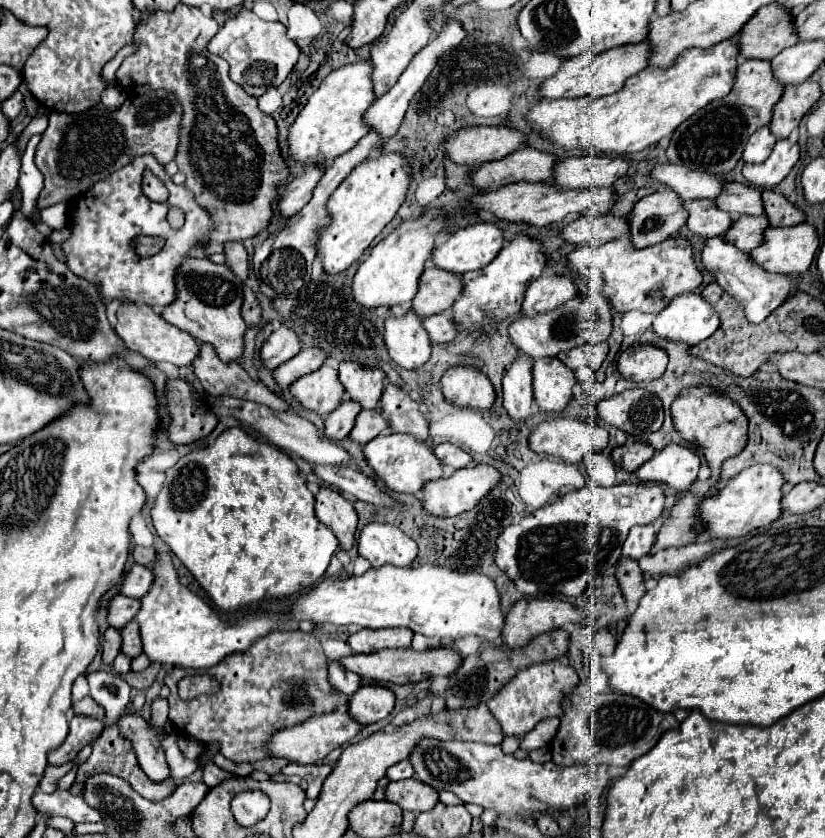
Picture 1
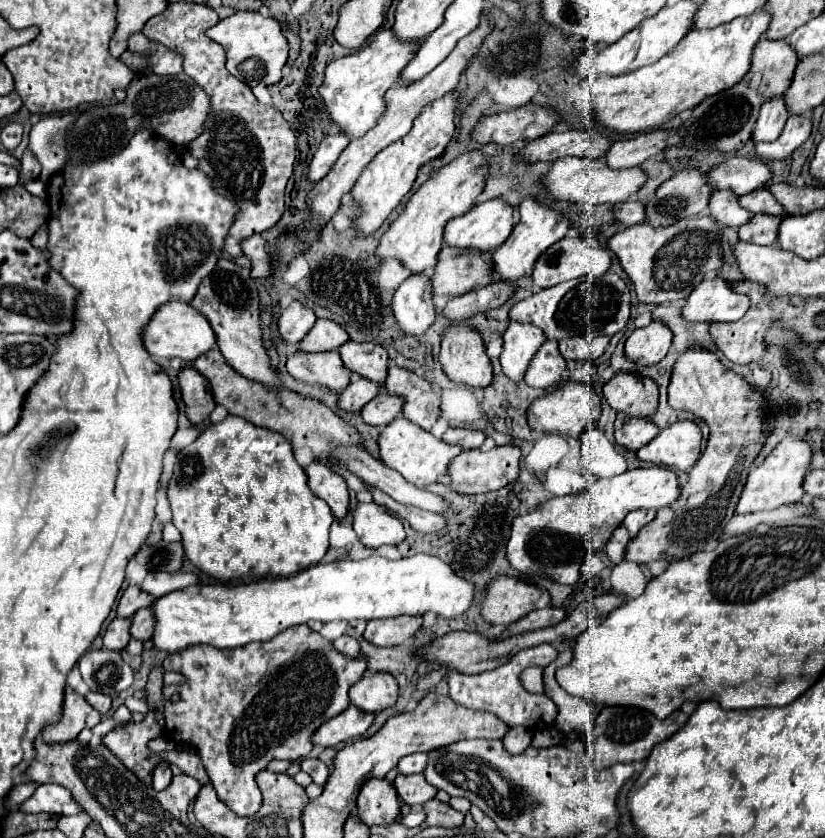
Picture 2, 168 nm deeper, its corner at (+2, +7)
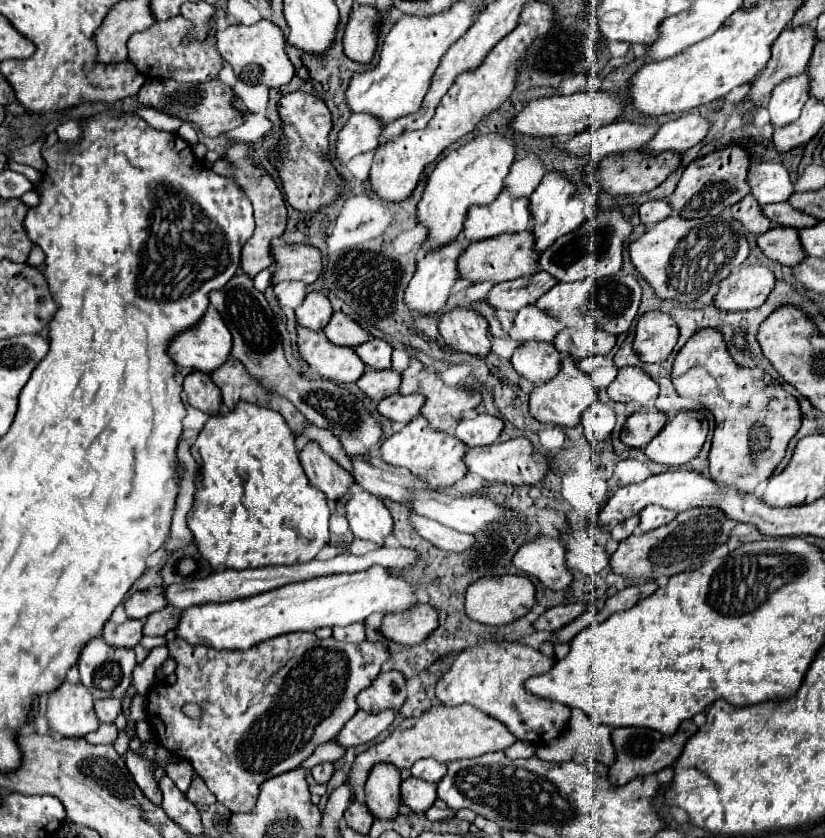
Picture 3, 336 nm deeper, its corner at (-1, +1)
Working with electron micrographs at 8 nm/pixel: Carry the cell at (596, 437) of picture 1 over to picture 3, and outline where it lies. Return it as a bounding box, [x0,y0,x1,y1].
[530,357,598,427]

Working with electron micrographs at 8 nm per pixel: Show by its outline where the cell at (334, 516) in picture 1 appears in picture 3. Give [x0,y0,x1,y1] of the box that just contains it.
[300,441,354,503]

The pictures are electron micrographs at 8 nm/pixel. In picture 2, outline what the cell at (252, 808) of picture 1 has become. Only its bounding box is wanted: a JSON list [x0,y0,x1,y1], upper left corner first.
[163,625,365,817]

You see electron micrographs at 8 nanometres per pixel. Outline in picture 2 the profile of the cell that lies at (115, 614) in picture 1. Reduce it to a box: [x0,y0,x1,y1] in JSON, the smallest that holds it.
[117,587,155,617]

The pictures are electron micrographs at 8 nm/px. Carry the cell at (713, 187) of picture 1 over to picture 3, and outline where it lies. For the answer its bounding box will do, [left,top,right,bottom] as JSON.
[746,163,794,205]

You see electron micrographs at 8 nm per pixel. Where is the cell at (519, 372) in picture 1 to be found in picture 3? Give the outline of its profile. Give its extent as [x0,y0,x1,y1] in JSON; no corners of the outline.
[510,305,562,345]

